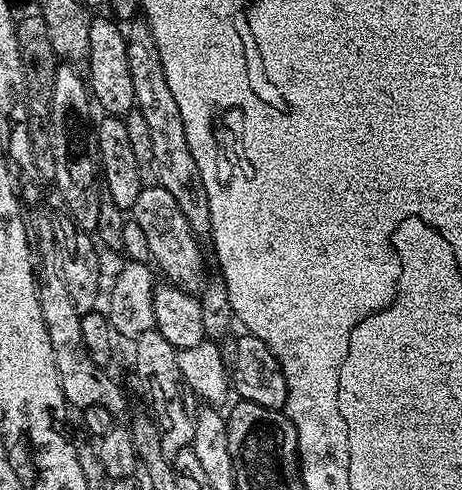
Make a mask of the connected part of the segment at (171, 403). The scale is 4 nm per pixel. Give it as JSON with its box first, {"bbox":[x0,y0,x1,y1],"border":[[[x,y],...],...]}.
{"bbox":[132,329,195,457],"border":[[[156,329],[139,336],[132,347],[133,371],[137,374],[137,387],[141,390],[142,401],[149,406],[148,414],[158,427],[163,453],[168,457],[178,455],[192,444],[195,433],[195,407],[185,400],[187,388],[183,381],[183,373],[179,373],[178,350]]]}

